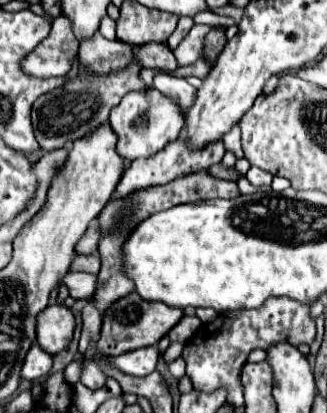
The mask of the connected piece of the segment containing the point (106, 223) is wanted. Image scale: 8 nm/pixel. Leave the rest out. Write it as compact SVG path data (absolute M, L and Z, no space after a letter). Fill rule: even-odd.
M197 171L193 175L187 175L183 179L175 179L173 183L167 185L159 185L159 187L149 187L143 191L135 191L133 195L125 197L125 199L111 199L107 203L107 207L101 211L99 223L101 223L101 243L99 243L99 253L101 253L101 273L99 273L99 287L91 299L91 303L99 309L101 315L105 315L105 311L111 307L111 303L115 303L117 299L129 295L135 287L131 283L131 279L127 279L121 273L121 245L125 241L125 237L129 235L129 231L141 223L143 219L147 219L149 215L157 213L157 211L165 211L171 209L175 205L183 205L183 203L195 203L195 201L203 201L203 199L233 199L239 195L237 183L235 181L221 181L215 177L209 177L207 171Z

